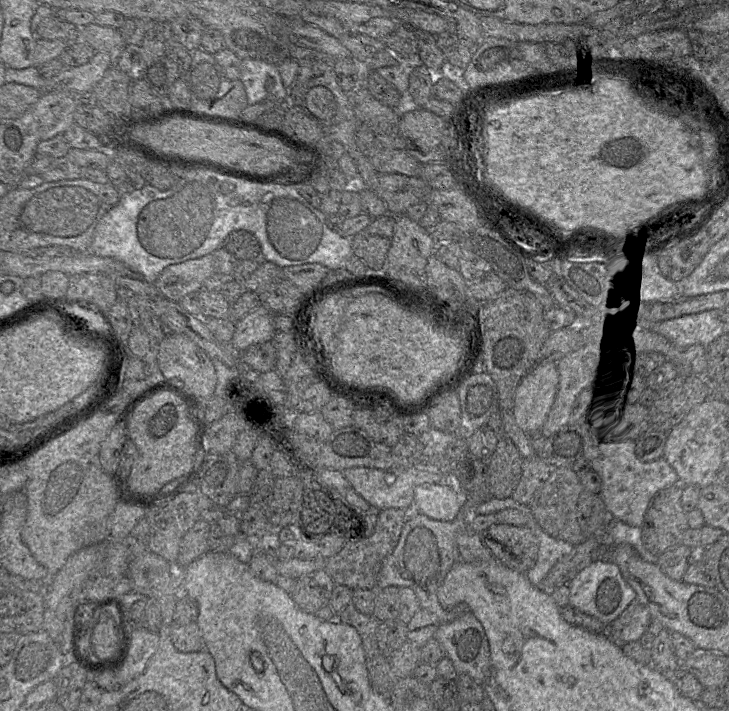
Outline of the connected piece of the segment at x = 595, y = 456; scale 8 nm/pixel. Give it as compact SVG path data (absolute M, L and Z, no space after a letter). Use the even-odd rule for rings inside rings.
M584 418L584 425L587 427L585 455L592 461L595 470L602 474L601 497L611 519L641 527L653 496L658 491L679 483L676 471L663 457L651 462L641 461L635 453L636 438L611 432L603 418Z

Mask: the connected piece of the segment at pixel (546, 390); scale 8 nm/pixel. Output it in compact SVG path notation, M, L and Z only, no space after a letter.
M540 360L519 382L512 414L527 435L541 431L554 403L559 377L557 362Z

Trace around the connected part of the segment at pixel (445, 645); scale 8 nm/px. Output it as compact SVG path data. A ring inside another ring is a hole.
M467 612L452 621L443 622L433 638L441 645L445 656L451 660L458 674L467 674L482 685L489 663L490 649L483 626L473 613Z

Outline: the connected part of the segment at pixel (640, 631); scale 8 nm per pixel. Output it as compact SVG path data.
M638 601L632 602L609 627L609 637L619 645L639 641L647 631L651 614Z

